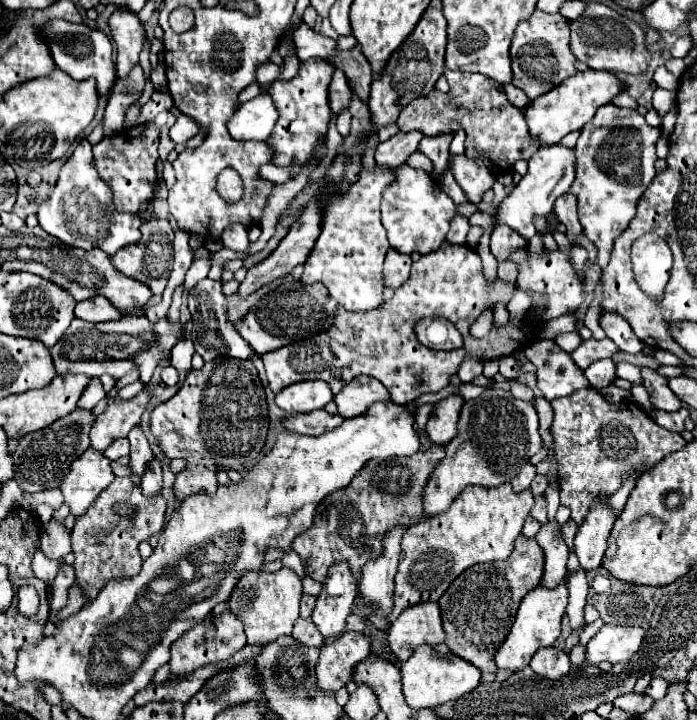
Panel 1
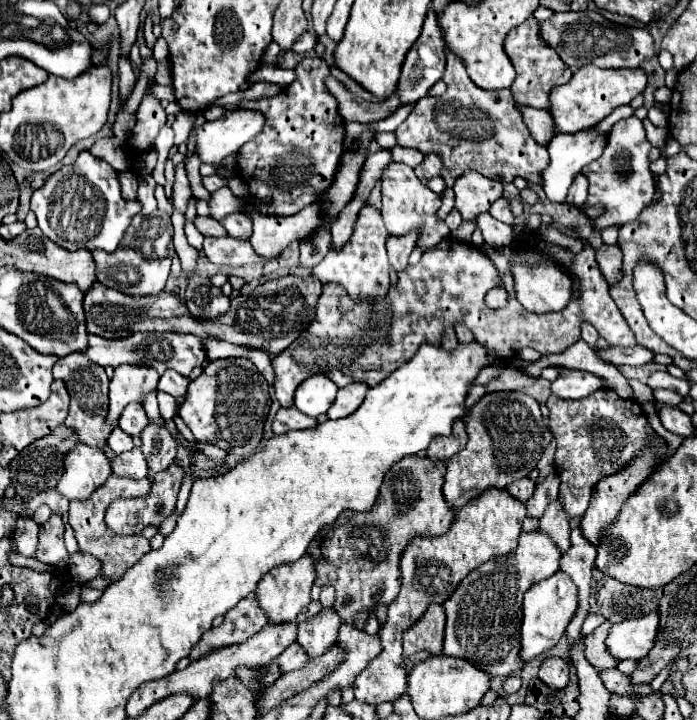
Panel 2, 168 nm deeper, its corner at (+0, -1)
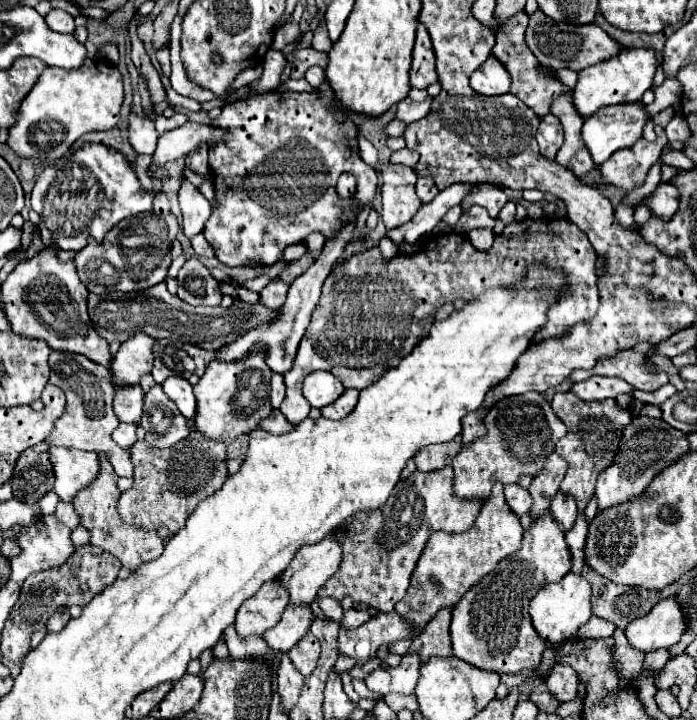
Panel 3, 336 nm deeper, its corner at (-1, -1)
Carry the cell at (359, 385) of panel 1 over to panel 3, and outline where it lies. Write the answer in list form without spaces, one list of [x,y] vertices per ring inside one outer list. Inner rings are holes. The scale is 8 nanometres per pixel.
[[[350,389],[350,391],[344,391],[334,403],[330,403],[326,409],[320,409],[322,417],[326,419],[344,419],[358,403],[358,395],[360,391],[358,389]]]

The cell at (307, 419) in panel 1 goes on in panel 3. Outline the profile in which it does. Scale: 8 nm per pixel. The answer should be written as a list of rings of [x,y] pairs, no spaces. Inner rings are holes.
[[[274,409],[274,413],[270,417],[266,417],[266,421],[262,421],[260,429],[274,433],[274,435],[284,435],[284,433],[290,433],[294,429],[294,425],[290,425],[286,421],[286,417],[282,417],[282,413],[278,409]]]

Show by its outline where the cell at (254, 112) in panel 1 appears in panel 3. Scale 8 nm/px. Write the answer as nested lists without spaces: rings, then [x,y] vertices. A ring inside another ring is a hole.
[[[184,123],[182,127],[164,133],[158,139],[156,151],[152,155],[152,167],[162,167],[166,161],[176,161],[192,151],[196,151],[202,143],[216,145],[226,135],[226,129],[214,125],[200,125],[200,123]]]

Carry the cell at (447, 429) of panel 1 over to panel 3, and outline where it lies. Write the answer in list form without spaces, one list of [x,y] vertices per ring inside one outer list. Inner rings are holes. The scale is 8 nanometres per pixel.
[[[458,435],[454,441],[442,443],[442,445],[428,445],[426,449],[420,449],[414,459],[416,467],[420,471],[434,471],[442,469],[454,455],[458,455],[462,449],[462,435]]]

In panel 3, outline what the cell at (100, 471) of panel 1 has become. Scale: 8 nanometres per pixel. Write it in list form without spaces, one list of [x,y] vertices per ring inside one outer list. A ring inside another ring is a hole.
[[[50,447],[50,461],[54,465],[54,493],[70,503],[78,491],[86,489],[100,473],[100,461],[96,453]]]

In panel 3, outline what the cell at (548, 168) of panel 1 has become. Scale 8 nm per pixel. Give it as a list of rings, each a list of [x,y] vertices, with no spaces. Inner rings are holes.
[[[614,105],[602,109],[598,117],[590,117],[582,125],[582,141],[592,155],[594,163],[604,163],[616,149],[634,145],[642,137],[642,127],[648,115],[638,105]]]

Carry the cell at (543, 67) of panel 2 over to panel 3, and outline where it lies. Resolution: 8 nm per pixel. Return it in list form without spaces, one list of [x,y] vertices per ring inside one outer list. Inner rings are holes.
[[[524,11],[510,17],[510,21],[496,31],[496,45],[494,45],[492,53],[504,63],[504,67],[512,75],[510,93],[520,97],[530,109],[534,109],[534,113],[538,117],[544,117],[550,113],[550,105],[554,103],[554,99],[558,99],[560,95],[566,95],[570,89],[566,85],[562,85],[556,77],[550,77],[550,75],[544,75],[542,71],[538,71],[540,63],[534,57],[534,53],[530,51],[530,47],[526,45],[526,27],[528,27],[528,15]]]

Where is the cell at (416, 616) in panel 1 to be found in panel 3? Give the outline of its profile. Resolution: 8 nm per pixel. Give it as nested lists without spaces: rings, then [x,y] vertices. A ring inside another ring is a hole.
[[[450,607],[440,609],[434,621],[430,621],[430,625],[426,625],[424,631],[412,639],[408,653],[416,653],[422,661],[428,661],[430,657],[450,657],[450,611]]]

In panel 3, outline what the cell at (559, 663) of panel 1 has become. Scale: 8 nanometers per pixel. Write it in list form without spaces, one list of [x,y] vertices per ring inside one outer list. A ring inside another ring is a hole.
[[[554,665],[550,675],[546,677],[546,685],[550,693],[558,701],[572,701],[576,699],[576,689],[578,689],[578,673],[570,665]]]

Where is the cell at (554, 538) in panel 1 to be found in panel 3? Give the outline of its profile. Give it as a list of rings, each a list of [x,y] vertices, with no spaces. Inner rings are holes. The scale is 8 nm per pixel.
[[[558,491],[558,493],[556,493],[556,497],[552,499],[550,513],[552,513],[552,517],[556,519],[556,523],[558,523],[564,531],[572,529],[572,525],[574,525],[574,521],[576,521],[576,515],[578,515],[574,497],[564,495],[564,493],[560,493],[560,491]]]

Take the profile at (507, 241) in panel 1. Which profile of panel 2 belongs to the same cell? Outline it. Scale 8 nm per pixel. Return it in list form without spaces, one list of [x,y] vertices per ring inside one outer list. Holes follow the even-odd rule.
[[[481,213],[477,217],[477,227],[483,233],[485,243],[495,243],[495,245],[511,245],[513,243],[513,229],[497,219],[493,219],[489,213]]]

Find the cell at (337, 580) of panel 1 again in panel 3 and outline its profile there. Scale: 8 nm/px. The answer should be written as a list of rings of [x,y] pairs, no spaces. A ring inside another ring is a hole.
[[[308,633],[306,637],[302,637],[302,641],[298,641],[298,645],[294,645],[294,649],[288,651],[288,655],[298,667],[298,671],[304,677],[308,677],[314,671],[316,661],[320,657],[320,641],[312,633]]]

